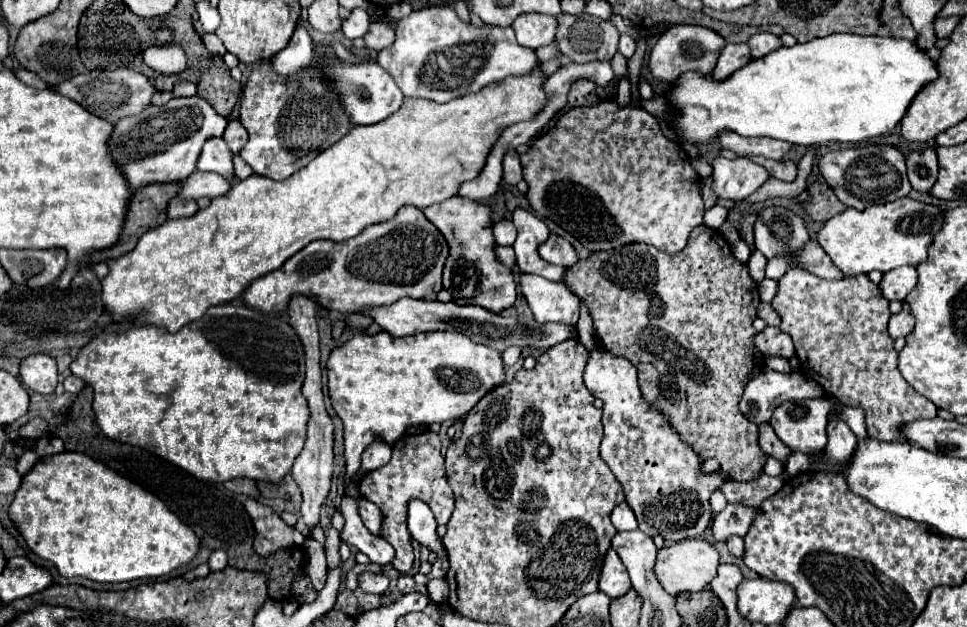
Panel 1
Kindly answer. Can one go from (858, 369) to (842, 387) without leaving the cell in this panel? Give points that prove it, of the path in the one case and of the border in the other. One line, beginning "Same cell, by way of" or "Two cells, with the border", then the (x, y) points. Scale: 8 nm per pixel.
Same cell, by way of (851, 376)

